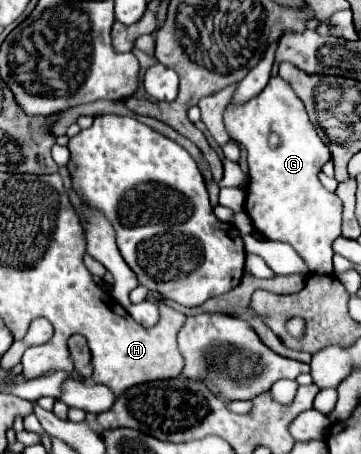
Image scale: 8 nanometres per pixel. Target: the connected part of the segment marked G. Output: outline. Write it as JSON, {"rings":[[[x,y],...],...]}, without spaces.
{"rings":[[[280,76],[270,78],[268,86],[266,86],[258,96],[250,98],[250,100],[244,102],[244,104],[232,104],[232,102],[230,102],[230,104],[226,106],[224,126],[226,126],[226,132],[230,134],[230,138],[236,140],[238,144],[242,144],[242,146],[246,148],[246,152],[248,152],[250,184],[248,184],[248,188],[246,188],[246,204],[244,204],[244,206],[246,206],[246,214],[250,216],[252,224],[256,226],[256,230],[258,230],[260,234],[264,234],[268,240],[280,240],[280,242],[292,244],[294,250],[304,258],[304,262],[308,264],[308,268],[310,268],[312,274],[332,274],[332,256],[334,256],[334,252],[332,252],[332,242],[340,236],[340,226],[342,226],[342,202],[340,202],[340,198],[338,198],[336,194],[328,192],[328,190],[320,184],[320,180],[318,180],[318,174],[320,174],[322,166],[324,166],[332,156],[330,156],[328,146],[326,146],[326,144],[320,140],[320,136],[316,134],[316,128],[314,128],[314,124],[310,122],[310,118],[308,118],[308,114],[306,114],[306,108],[304,108],[304,104],[302,104],[302,100],[296,96],[296,92],[292,90],[292,86],[290,86],[288,82],[284,82]]]}

